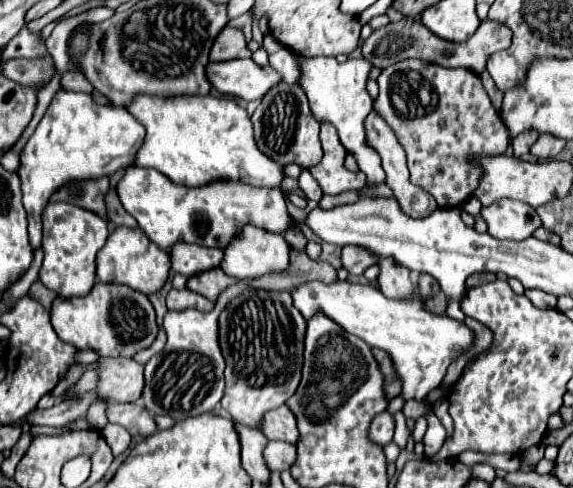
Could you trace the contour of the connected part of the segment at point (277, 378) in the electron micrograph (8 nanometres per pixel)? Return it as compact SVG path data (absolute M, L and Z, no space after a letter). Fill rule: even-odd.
M243 290L219 316L219 344L225 358L225 396L221 408L231 414L235 422L259 428L263 414L277 406L283 406L291 394L295 394L301 380L303 366L303 340L305 340L305 318L295 310L289 292L269 290Z

